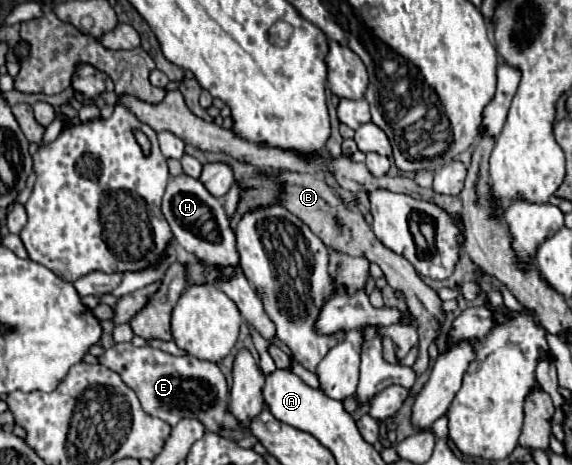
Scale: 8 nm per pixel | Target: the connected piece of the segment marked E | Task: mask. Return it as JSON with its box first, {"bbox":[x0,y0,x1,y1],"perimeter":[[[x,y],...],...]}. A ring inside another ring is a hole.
{"bbox":[99,342,239,432],"perimeter":[[[131,342],[115,344],[109,348],[99,362],[109,370],[121,374],[123,382],[135,390],[143,410],[149,416],[161,418],[175,426],[181,418],[195,416],[205,424],[207,430],[219,432],[219,428],[239,428],[237,420],[227,410],[227,382],[215,362],[199,360],[195,356],[171,356],[159,348],[143,346],[135,348]]]}

